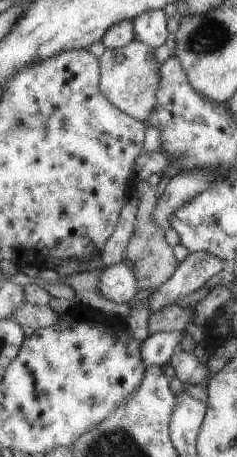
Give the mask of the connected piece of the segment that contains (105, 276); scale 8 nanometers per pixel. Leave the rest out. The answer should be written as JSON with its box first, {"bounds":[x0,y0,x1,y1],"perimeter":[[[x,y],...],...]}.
{"bounds":[100,261,141,304],"perimeter":[[[121,261],[101,271],[100,290],[113,302],[133,304],[141,288],[133,269]]]}

